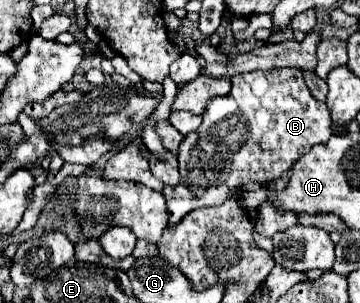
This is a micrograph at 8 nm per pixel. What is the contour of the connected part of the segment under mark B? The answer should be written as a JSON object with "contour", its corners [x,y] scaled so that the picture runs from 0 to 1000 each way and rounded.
{"contour":[[[775,224],[775,231],[708,231],[658,244],[642,257],[647,290],[631,317],[592,323],[575,343],[564,376],[564,409],[547,436],[531,436],[503,469],[497,614],[458,614],[453,647],[464,653],[469,686],[469,746],[497,733],[525,693],[553,680],[603,680],[636,653],[658,653],[675,634],[675,614],[692,601],[747,601],[803,561],[864,482],[886,469],[908,469],[919,449],[919,370],[897,337],[881,337],[836,251],[831,224]]]}

